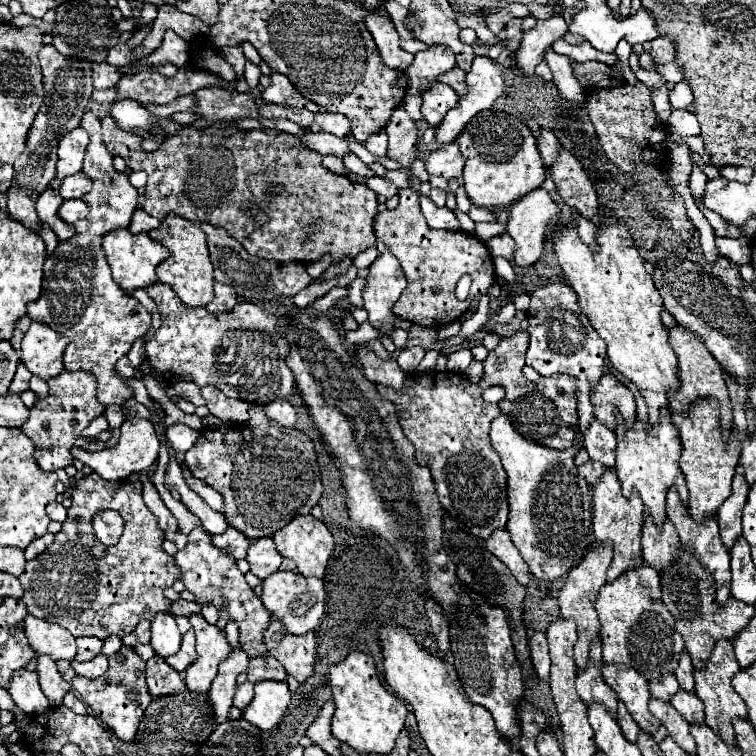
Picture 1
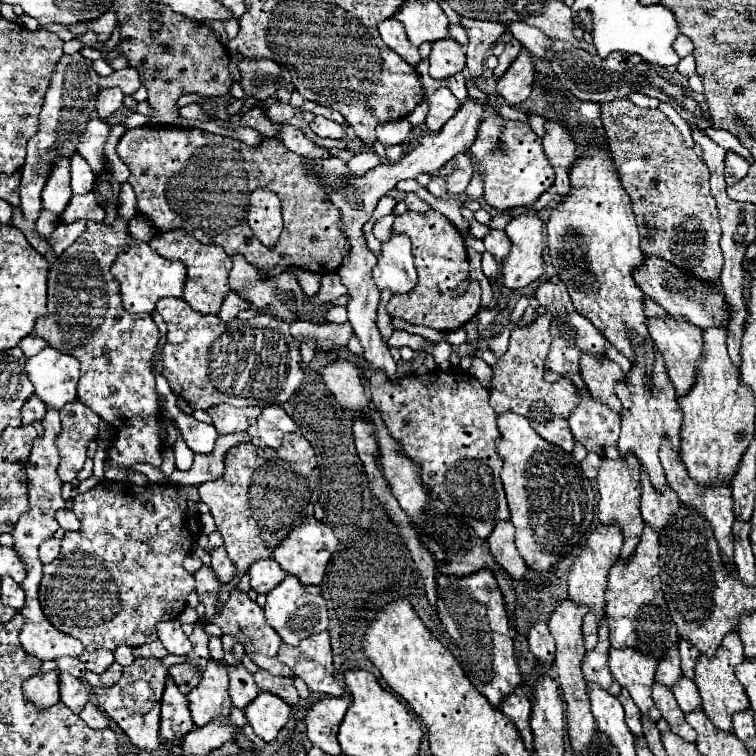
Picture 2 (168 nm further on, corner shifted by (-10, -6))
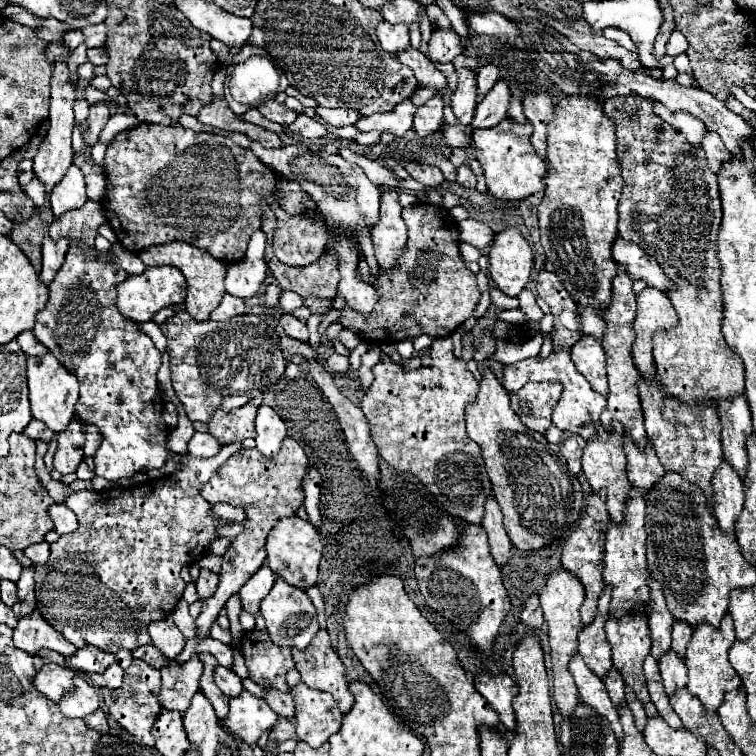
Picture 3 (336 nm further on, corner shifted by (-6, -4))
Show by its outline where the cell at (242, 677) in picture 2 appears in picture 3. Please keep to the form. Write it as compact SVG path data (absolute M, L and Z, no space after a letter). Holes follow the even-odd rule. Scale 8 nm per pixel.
M218 666L218 668L214 670L214 680L216 680L218 688L220 688L222 692L226 692L226 696L240 696L242 690L244 690L242 678L238 678L232 668Z

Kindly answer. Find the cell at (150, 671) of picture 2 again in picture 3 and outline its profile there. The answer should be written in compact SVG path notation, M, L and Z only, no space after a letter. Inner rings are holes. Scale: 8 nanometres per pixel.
M132 660L132 664L124 670L124 684L120 688L100 688L102 700L110 712L110 716L132 736L136 736L142 744L154 746L154 738L150 734L150 728L158 716L158 710L162 708L158 702L160 694L160 670L150 668L142 660Z

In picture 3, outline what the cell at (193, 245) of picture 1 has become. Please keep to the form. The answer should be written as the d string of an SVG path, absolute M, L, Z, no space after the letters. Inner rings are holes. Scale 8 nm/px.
M172 240L166 244L158 244L158 246L150 246L144 248L140 254L142 262L146 266L158 266L158 264L168 264L168 266L176 266L178 270L182 270L186 284L188 284L188 292L186 292L186 302L184 308L190 312L190 316L194 320L206 320L210 316L210 312L220 304L222 296L226 294L224 288L224 278L226 278L226 266L216 260L214 256L210 256L210 252L200 250L188 242L180 242L180 240Z

